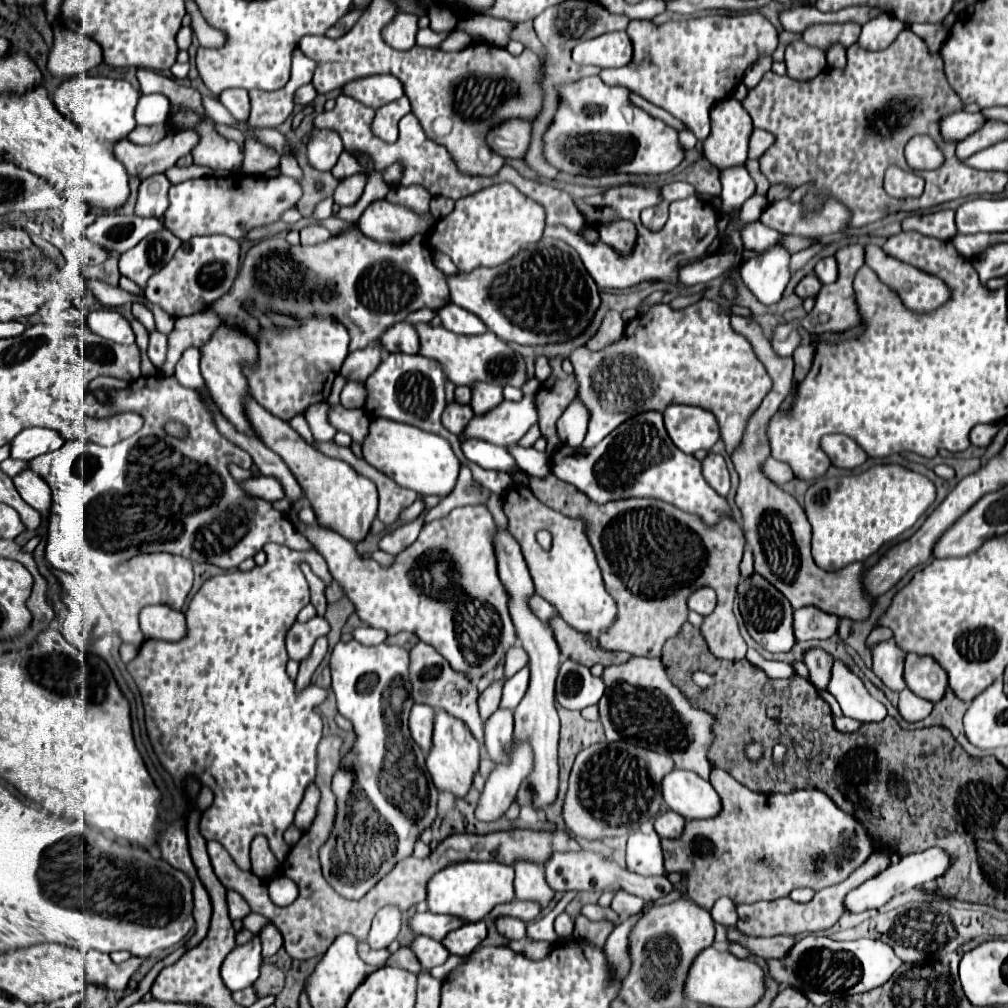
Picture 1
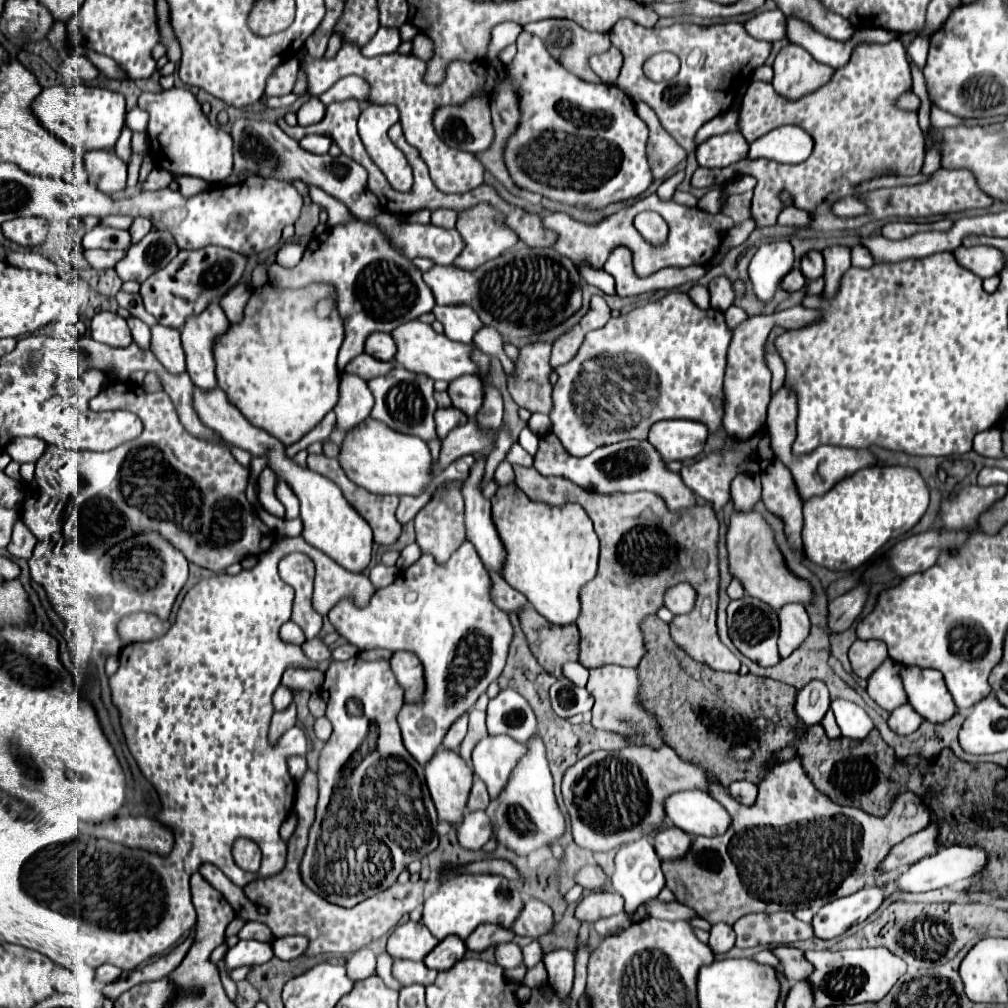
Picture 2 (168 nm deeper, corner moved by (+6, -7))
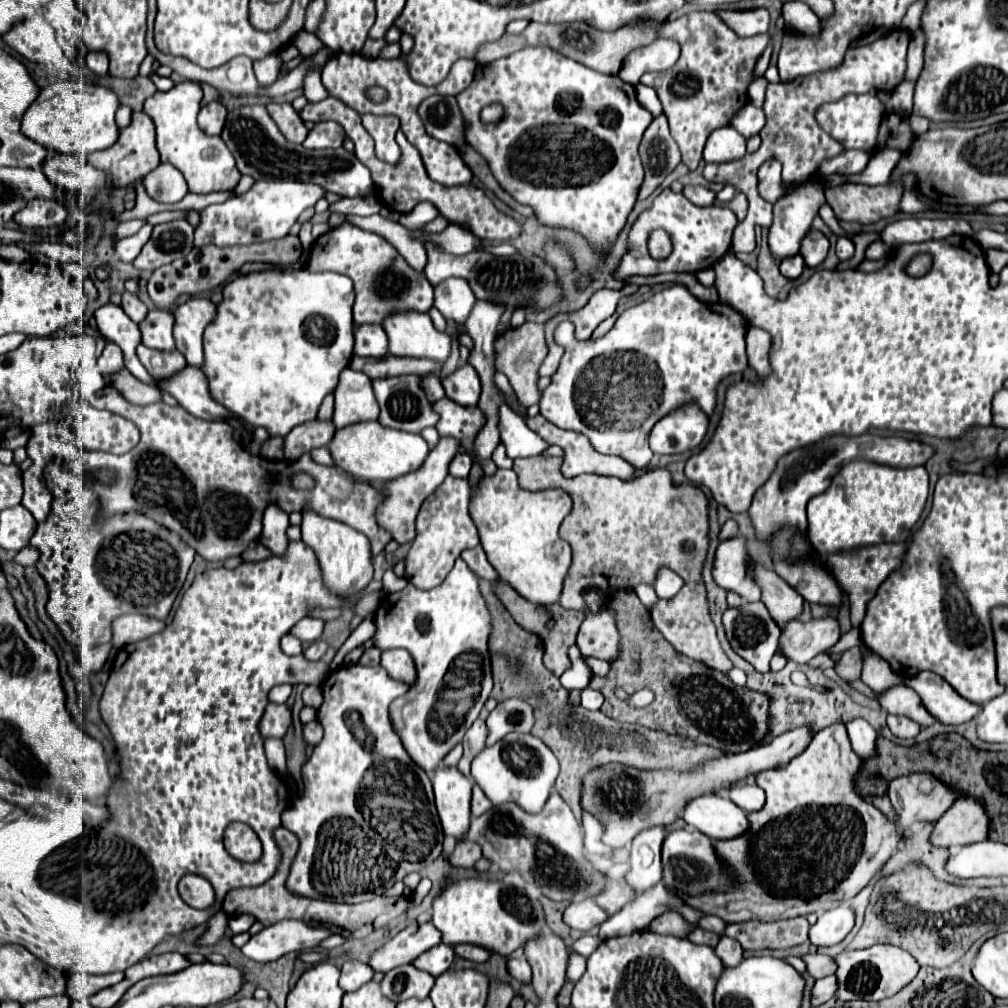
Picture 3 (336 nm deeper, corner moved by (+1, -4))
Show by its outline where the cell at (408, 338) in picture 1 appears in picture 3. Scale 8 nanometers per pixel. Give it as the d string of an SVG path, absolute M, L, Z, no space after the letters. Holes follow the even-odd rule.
M381 326L355 328L355 356L381 358L387 354L387 334Z

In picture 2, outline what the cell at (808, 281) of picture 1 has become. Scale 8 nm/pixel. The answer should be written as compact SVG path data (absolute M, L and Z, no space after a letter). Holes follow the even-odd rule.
M794 267L788 275L784 275L784 277L782 277L780 287L782 287L782 289L786 289L788 293L792 293L792 291L802 289L802 287L804 287L804 283L806 283L806 277L802 275L802 271L800 271L800 269L796 269L796 267Z

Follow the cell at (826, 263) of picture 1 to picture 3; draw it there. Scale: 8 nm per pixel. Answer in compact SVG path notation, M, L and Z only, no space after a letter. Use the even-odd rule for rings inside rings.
M811 230L807 232L807 236L803 238L801 242L801 256L805 260L805 264L809 268L817 268L825 258L827 258L827 252L829 252L829 240L817 232L817 230Z

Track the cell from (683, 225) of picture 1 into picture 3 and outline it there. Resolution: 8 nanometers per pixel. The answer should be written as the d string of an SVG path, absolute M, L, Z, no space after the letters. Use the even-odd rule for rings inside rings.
M665 188L655 200L653 206L643 210L639 218L633 222L627 244L639 244L639 276L653 276L663 272L699 272L703 268L711 268L731 244L733 228L737 226L737 216L725 206L709 206L699 208L689 202L683 194L675 194L671 188ZM655 228L665 228L673 234L673 252L667 260L653 260L647 250L647 236Z

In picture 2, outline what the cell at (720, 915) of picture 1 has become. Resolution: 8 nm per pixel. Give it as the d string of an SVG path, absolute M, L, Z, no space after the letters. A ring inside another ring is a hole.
M724 923L712 925L710 943L708 943L708 945L714 949L714 953L728 953L728 951L734 947L732 927L730 927L730 925L724 925Z

